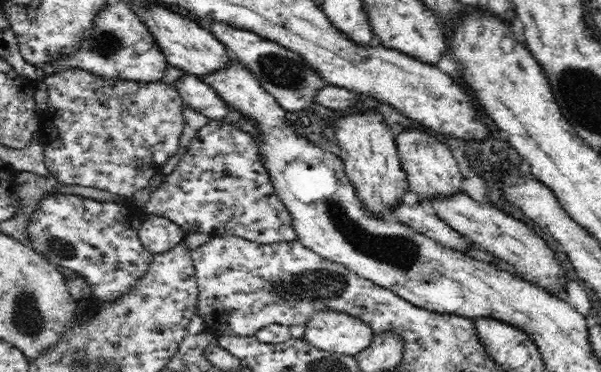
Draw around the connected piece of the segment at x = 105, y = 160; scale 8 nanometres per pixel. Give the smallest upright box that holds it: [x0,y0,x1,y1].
[39,68,185,197]

